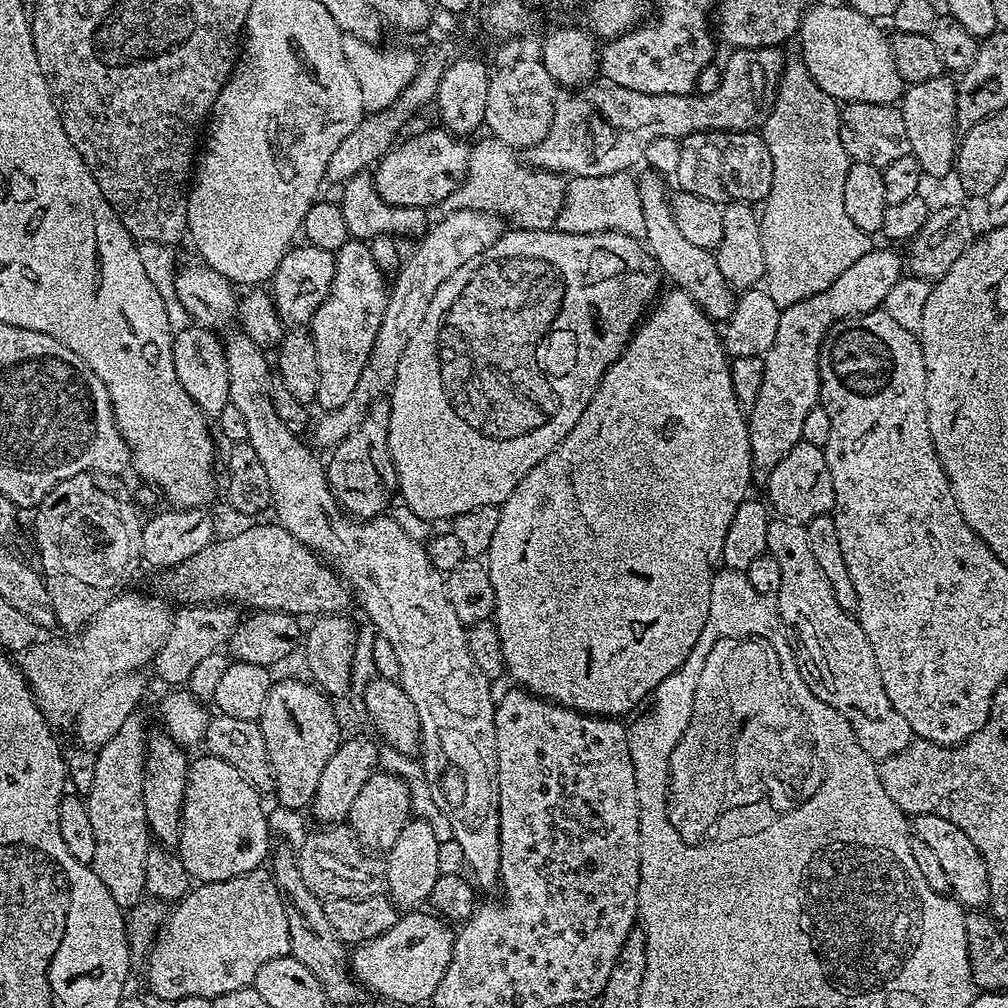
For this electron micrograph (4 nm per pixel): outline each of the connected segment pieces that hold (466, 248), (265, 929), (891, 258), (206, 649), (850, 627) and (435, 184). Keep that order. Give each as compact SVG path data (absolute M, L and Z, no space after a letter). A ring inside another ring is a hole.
M456 208L449 216L444 216L436 225L429 227L419 237L420 245L412 252L412 257L405 259L395 273L390 284L388 308L382 318L382 326L374 338L374 346L370 350L370 358L362 370L362 378L358 378L358 386L354 390L354 398L346 402L338 410L321 415L316 424L316 436L325 450L331 450L345 440L347 436L359 428L360 423L369 415L368 403L387 393L396 383L398 364L402 362L402 354L414 338L418 326L422 326L422 318L426 318L426 310L442 282L458 270L458 266L466 266L470 258L478 258L482 250L494 246L498 238L506 231L505 221L495 212L478 212L469 208Z
M255 868L229 880L193 887L175 905L176 913L168 924L172 940L192 940L184 956L185 996L221 996L230 990L255 985L258 970L274 958L291 953L290 926L284 903L271 871Z
M873 247L854 266L842 270L838 278L829 288L806 298L802 302L794 302L790 307L783 309L773 330L773 344L762 357L764 373L762 374L762 386L758 390L758 398L750 405L750 415L747 417L748 433L752 443L752 467L757 473L767 474L790 454L790 450L796 444L803 441L802 426L806 422L806 414L814 410L820 404L820 351L828 332L838 322L848 319L862 312L877 311L887 301L890 290L905 275L905 261L896 252L888 248Z
M215 602L207 606L192 607L196 608L184 608L173 615L170 630L154 657L156 676L162 683L172 684L168 686L187 685L194 666L210 658L210 654L221 651L242 620L241 614L236 613L239 611L232 606L221 606Z
M787 518L769 519L766 542L767 555L782 566L782 586L778 593L780 618L785 629L791 630L794 636L796 631L804 647L804 656L812 667L812 692L848 719L857 742L871 760L879 762L894 754L902 754L914 739L912 723L906 722L891 705L886 686L882 686L882 674L878 674L874 650L859 620L840 605L838 598L834 598L826 574L822 574L814 550L810 550L807 527Z
M446 130L439 131L420 132L409 140L401 139L380 157L374 168L374 181L377 194L387 203L428 210L431 204L440 204L447 196L449 199L464 183L468 175L469 141Z

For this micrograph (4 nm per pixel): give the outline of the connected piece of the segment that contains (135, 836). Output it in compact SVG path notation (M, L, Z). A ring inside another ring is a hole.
M132 715L122 722L122 730L110 738L96 752L93 788L86 796L90 823L94 830L94 858L90 865L98 874L102 886L110 890L110 898L122 910L131 910L141 903L146 889L148 858L148 819L144 809L144 762L146 735L139 715Z

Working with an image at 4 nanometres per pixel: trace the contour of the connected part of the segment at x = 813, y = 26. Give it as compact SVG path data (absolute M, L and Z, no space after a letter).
M813 3L803 13L798 37L800 36L800 52L804 55L801 56L802 62L808 67L808 73L814 78L816 85L837 102L857 100L871 104L895 105L905 95L906 85L898 74L898 66L894 64L889 37L887 35L884 37L880 33L875 25L877 23L871 17L854 10L847 4L815 4Z

